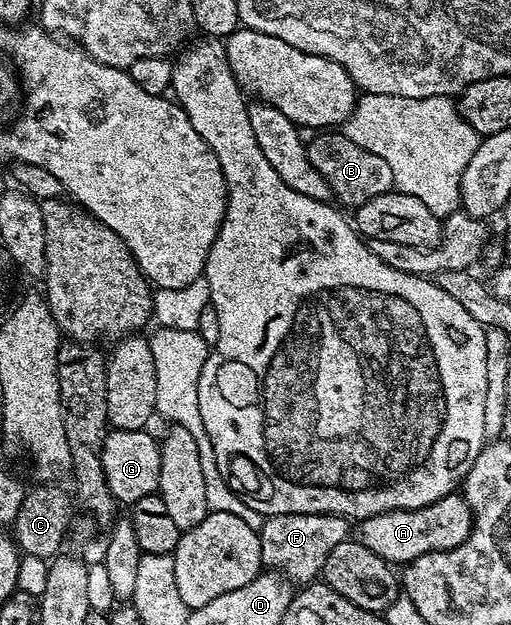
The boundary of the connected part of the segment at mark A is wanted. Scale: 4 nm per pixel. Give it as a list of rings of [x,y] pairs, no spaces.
[[[453,492],[420,509],[398,509],[364,517],[356,524],[359,525],[356,529],[354,526],[353,540],[373,551],[373,555],[381,555],[388,565],[402,567],[426,553],[449,551],[465,543],[471,533],[472,516],[466,499]]]

